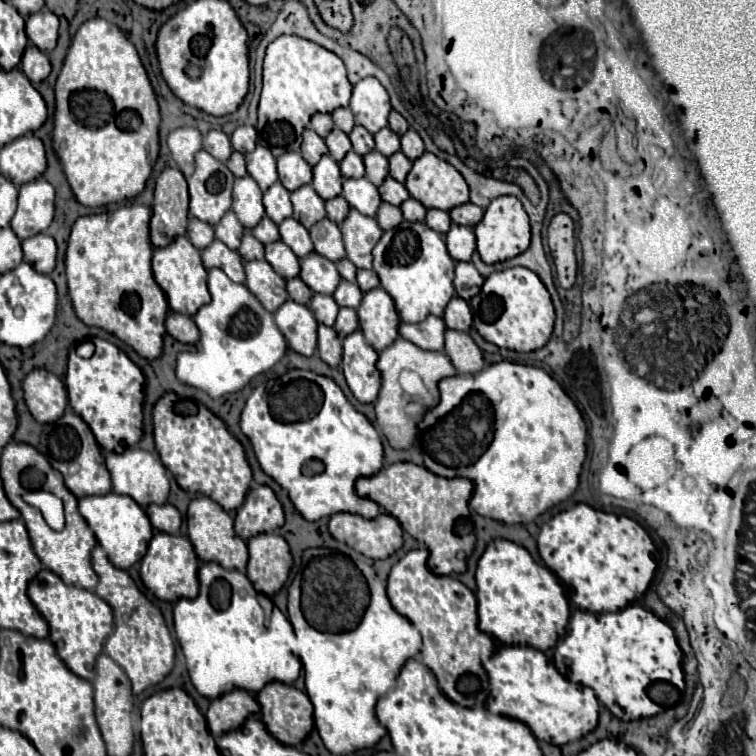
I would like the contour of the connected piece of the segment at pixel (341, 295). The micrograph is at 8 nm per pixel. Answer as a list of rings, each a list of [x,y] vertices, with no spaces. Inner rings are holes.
[[[342,280],[334,292],[334,300],[340,304],[340,306],[348,306],[348,308],[358,308],[360,302],[362,302],[362,290],[358,288],[358,284],[352,284],[352,282],[346,282]]]

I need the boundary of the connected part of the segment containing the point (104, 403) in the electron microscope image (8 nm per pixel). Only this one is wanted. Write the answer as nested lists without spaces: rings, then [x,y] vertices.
[[[94,340],[96,352],[92,358],[80,358],[74,350],[68,358],[66,390],[70,406],[94,432],[102,450],[124,452],[142,440],[142,402],[146,378],[142,370],[112,342]]]

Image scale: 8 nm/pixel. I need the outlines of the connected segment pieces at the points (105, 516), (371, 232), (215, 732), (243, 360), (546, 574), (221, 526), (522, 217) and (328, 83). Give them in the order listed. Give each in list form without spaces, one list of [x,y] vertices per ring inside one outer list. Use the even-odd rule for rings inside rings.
[[[108,492],[104,496],[86,496],[78,500],[78,510],[88,522],[94,536],[98,538],[98,544],[102,546],[106,556],[110,556],[110,562],[116,568],[128,570],[132,564],[142,560],[148,548],[148,542],[154,536],[154,528],[146,512],[130,496],[122,496],[116,492]]]
[[[350,210],[340,226],[346,246],[346,258],[356,268],[372,268],[372,248],[378,244],[382,230],[376,218],[364,216],[358,210]]]
[[[232,690],[210,702],[206,720],[212,736],[222,736],[226,732],[238,730],[246,718],[260,712],[260,704],[246,690]]]
[[[212,268],[208,272],[208,290],[212,296],[212,302],[202,306],[198,314],[194,316],[194,322],[200,330],[200,342],[196,346],[196,352],[180,352],[178,354],[178,368],[176,376],[204,392],[208,392],[212,398],[220,398],[230,392],[238,392],[244,388],[256,374],[270,370],[288,350],[288,342],[282,336],[280,328],[274,324],[274,316],[266,312],[266,308],[256,300],[256,296],[246,288],[246,284],[234,284],[220,268]]]
[[[492,540],[478,560],[476,570],[478,626],[482,632],[508,646],[532,646],[542,652],[552,650],[566,634],[570,602],[554,572],[528,554],[526,548],[510,540]]]
[[[197,496],[188,508],[188,536],[202,562],[218,562],[228,570],[246,570],[248,548],[246,542],[234,532],[232,518],[208,496]]]
[[[500,196],[486,208],[482,224],[478,224],[478,228],[474,228],[474,234],[476,234],[476,242],[478,242],[478,254],[482,256],[482,260],[486,264],[496,264],[496,262],[516,258],[528,250],[530,220],[516,196]]]
[[[280,36],[266,48],[264,88],[258,108],[258,136],[270,148],[300,150],[302,132],[316,112],[332,114],[350,102],[352,84],[344,62],[330,50],[298,36]]]

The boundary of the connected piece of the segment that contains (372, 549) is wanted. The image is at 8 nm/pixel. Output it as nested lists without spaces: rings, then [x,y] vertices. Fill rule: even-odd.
[[[386,512],[372,520],[358,514],[334,514],[330,534],[368,558],[388,558],[404,544],[402,526]]]

